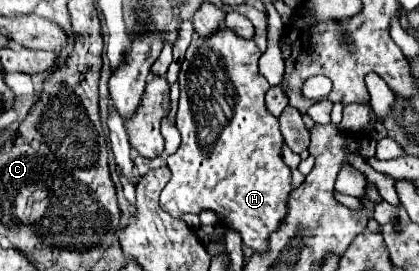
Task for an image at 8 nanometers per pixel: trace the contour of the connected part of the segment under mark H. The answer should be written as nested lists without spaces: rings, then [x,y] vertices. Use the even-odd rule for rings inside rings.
[[[224,24],[212,36],[198,38],[188,46],[178,74],[180,100],[176,128],[182,136],[182,142],[180,148],[168,156],[172,178],[162,190],[160,206],[174,218],[180,218],[186,212],[198,214],[200,210],[212,210],[224,226],[240,234],[244,246],[252,248],[256,254],[266,254],[270,234],[276,232],[286,220],[286,202],[294,188],[290,182],[290,168],[284,164],[280,154],[284,140],[278,120],[268,114],[264,104],[264,94],[268,92],[270,84],[258,70],[260,56],[262,52],[252,40],[240,38]]]

